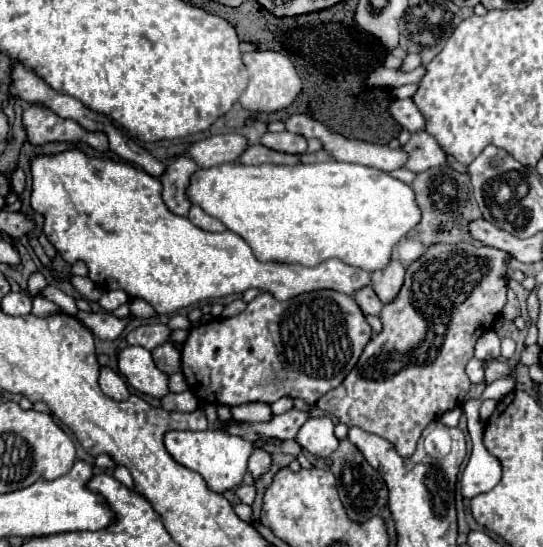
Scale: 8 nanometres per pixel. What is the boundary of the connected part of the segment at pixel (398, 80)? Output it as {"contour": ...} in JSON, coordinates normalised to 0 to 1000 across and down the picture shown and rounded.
{"contour":[[[773,119],[762,130],[737,130],[737,126],[689,126],[678,141],[678,155],[696,155],[696,159],[737,159],[748,152],[770,152],[785,133],[785,122]]]}

